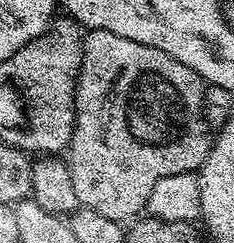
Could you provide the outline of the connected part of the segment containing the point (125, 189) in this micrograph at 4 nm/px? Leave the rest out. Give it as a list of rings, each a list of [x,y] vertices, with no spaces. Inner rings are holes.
[[[87,30],[83,35],[83,59],[75,89],[75,127],[71,144],[65,151],[79,206],[127,224],[146,211],[149,192],[153,192],[157,180],[198,171],[205,156],[209,156],[213,141],[212,135],[207,135],[209,123],[203,112],[204,93],[203,78],[197,76],[193,68],[185,68],[181,60],[173,60],[173,56],[149,48],[149,44],[113,36],[113,32]]]

